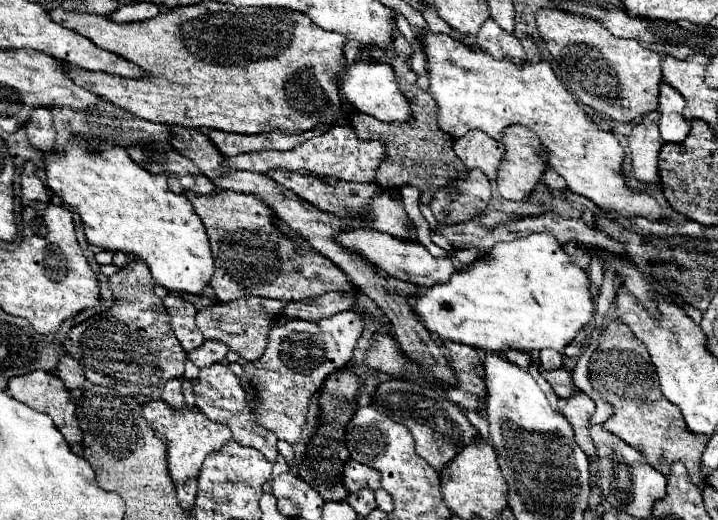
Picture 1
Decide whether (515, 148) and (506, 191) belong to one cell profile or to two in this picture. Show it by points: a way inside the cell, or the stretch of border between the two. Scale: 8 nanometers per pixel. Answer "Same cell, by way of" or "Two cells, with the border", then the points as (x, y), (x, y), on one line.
Same cell, by way of (519, 163)

